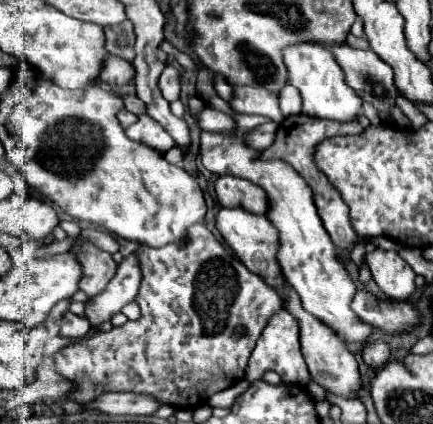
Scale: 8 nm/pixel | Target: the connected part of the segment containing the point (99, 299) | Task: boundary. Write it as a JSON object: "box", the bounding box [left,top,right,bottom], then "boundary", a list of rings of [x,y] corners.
{"box":[86,254,140,328],"boundary":[[[130,254],[120,262],[116,276],[110,280],[106,290],[86,300],[86,316],[90,326],[98,328],[100,324],[108,322],[110,316],[118,314],[122,306],[132,302],[134,296],[138,294],[138,282],[140,282],[138,260],[134,258],[134,254]]]}

